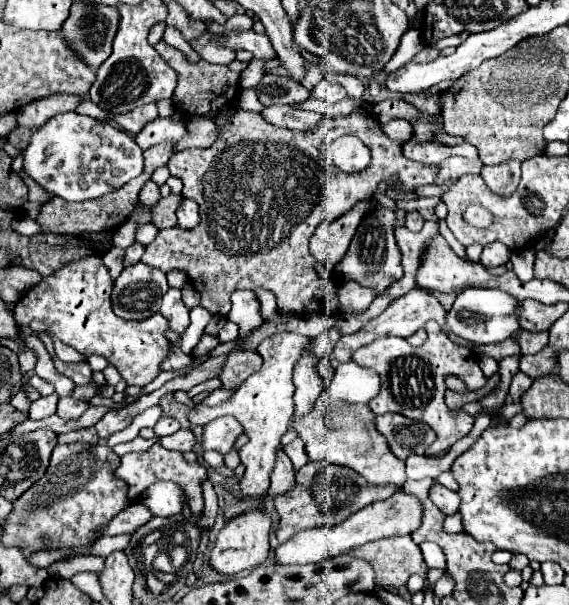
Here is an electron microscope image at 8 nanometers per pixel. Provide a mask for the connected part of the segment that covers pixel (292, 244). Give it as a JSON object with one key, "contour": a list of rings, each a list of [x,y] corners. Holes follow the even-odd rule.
{"contour":[[[165,40],[157,42],[153,48],[179,74],[179,84],[171,96],[173,106],[181,112],[201,112],[205,118],[213,120],[219,126],[221,134],[213,142],[213,146],[187,148],[177,152],[169,160],[167,168],[171,176],[177,176],[183,182],[181,194],[199,204],[201,222],[191,230],[183,230],[183,228],[159,230],[155,240],[145,246],[145,254],[141,256],[141,262],[159,268],[165,274],[171,270],[185,272],[193,288],[201,294],[201,306],[209,310],[213,316],[221,316],[221,318],[229,316],[231,310],[229,296],[237,288],[249,288],[249,290],[263,288],[273,292],[281,314],[293,314],[293,312],[315,314],[317,310],[327,314],[337,314],[337,312],[341,314],[341,308],[333,298],[335,290],[339,288],[339,280],[333,282],[333,272],[329,272],[329,268],[323,262],[313,258],[313,254],[309,252],[309,238],[313,236],[313,232],[321,222],[337,220],[347,210],[351,210],[357,202],[373,196],[381,180],[389,184],[393,184],[393,180],[401,180],[403,186],[399,188],[403,192],[413,192],[417,186],[433,184],[437,170],[433,166],[407,160],[401,154],[401,142],[387,138],[379,126],[371,130],[371,120],[361,114],[341,116],[335,120],[325,116],[317,128],[313,128],[311,132],[301,132],[301,130],[277,128],[273,124],[267,124],[259,114],[237,108],[237,114],[233,114],[233,122],[225,126],[223,114],[225,110],[229,110],[227,90],[237,90],[239,74],[231,72],[227,66],[215,66],[205,60],[189,62],[181,50],[169,46]],[[345,134],[353,134],[361,138],[371,150],[373,156],[371,166],[361,174],[345,174],[337,170],[329,158],[323,158],[323,144],[331,144],[335,138]]]}

